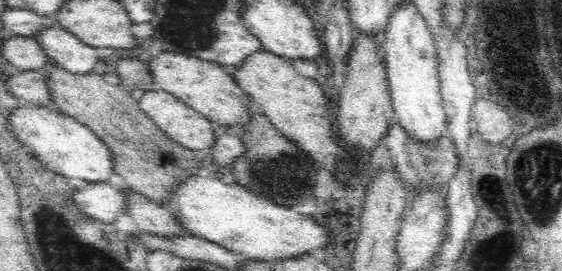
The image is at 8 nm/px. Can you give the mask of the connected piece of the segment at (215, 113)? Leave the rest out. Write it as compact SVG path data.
M164 50L152 56L146 64L149 67L155 89L171 94L188 108L207 118L212 125L218 123L222 126L242 127L244 122L248 122L250 106L246 93L236 85L233 76L222 72L216 63Z

